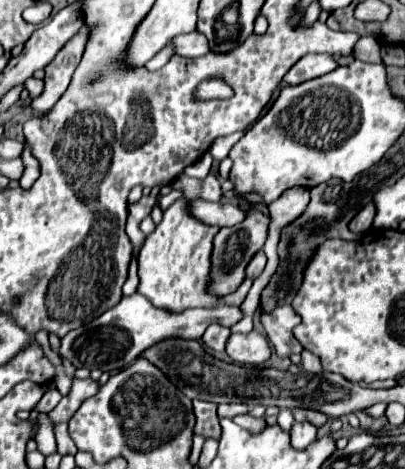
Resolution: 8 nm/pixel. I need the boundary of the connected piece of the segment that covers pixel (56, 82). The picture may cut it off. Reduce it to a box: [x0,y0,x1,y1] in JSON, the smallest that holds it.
[32,27,88,113]

